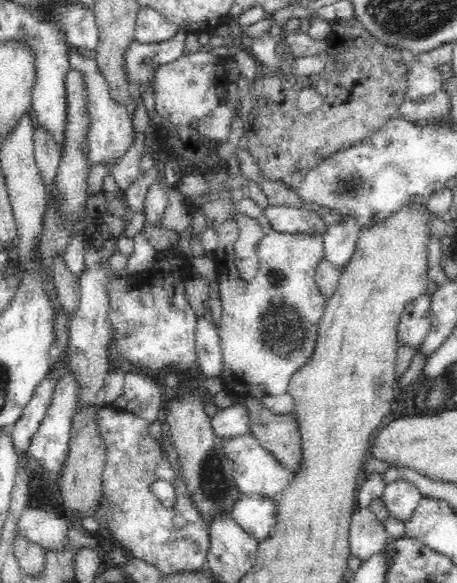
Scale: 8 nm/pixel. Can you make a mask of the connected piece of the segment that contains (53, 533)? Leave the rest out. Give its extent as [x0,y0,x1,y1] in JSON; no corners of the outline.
[16,506,71,550]

